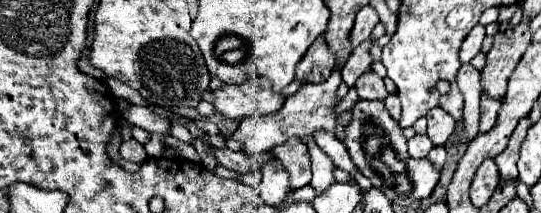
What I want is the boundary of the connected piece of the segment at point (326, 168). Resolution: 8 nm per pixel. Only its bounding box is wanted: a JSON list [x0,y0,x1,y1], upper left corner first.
[304,142,334,194]

